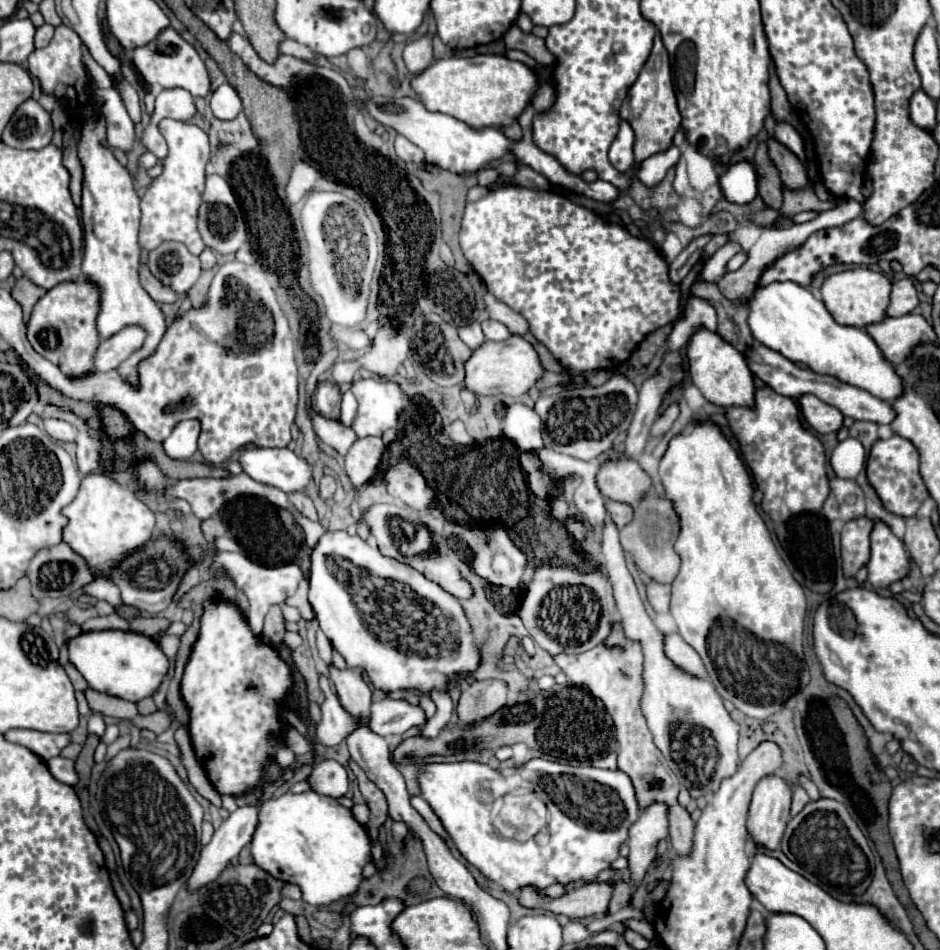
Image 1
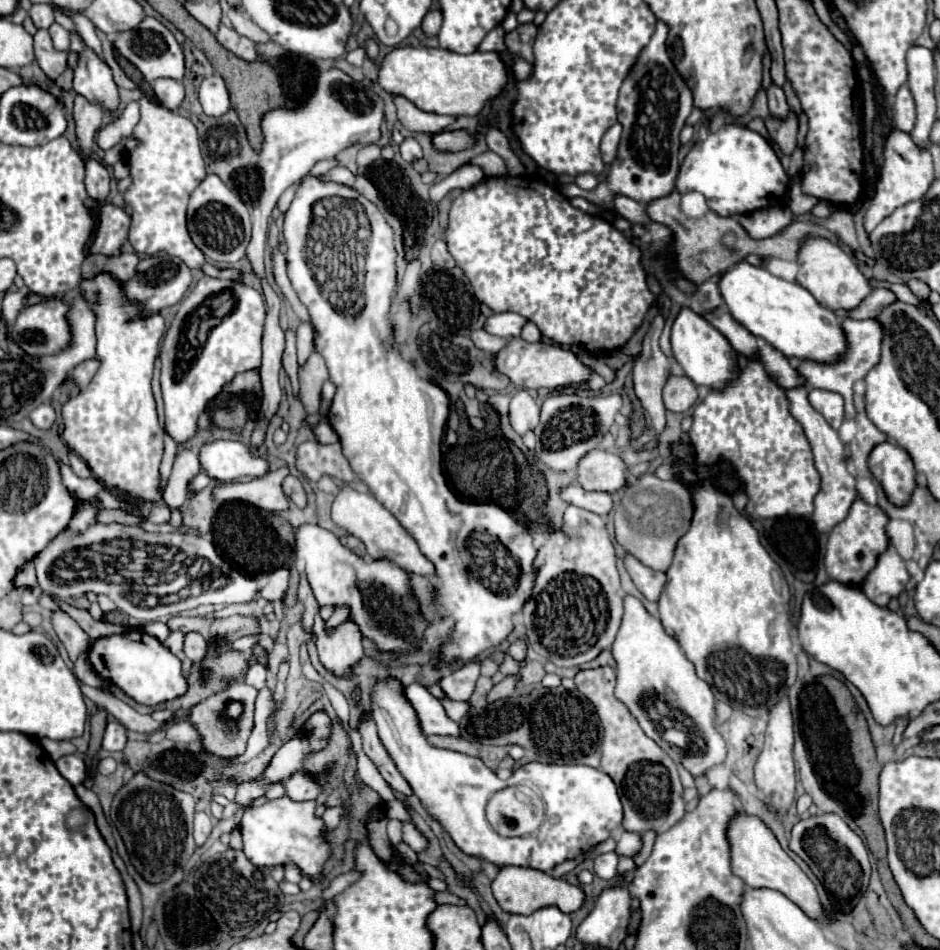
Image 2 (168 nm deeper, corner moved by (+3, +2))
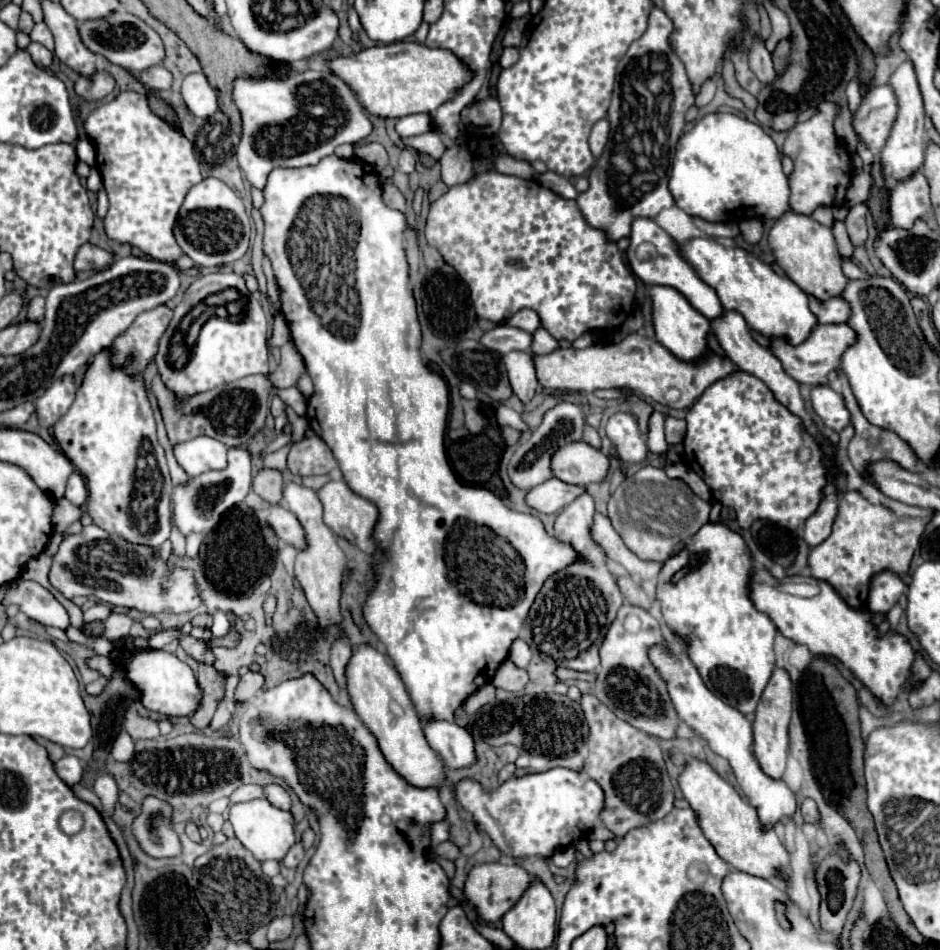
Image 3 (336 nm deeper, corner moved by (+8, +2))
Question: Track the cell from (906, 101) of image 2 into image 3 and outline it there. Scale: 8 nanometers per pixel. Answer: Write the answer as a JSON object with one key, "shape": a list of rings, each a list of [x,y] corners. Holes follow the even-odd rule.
{"shape":[[[890,85],[872,87],[862,97],[852,127],[856,135],[866,143],[866,147],[870,149],[884,147],[892,131],[892,123],[896,121],[896,111],[898,111],[898,103]]]}

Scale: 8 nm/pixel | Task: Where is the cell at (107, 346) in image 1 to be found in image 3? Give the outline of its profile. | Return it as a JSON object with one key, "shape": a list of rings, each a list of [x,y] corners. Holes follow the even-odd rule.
{"shape":[[[64,375],[52,383],[52,387],[36,401],[36,415],[40,425],[52,427],[74,403],[78,387],[74,383],[74,375]]]}

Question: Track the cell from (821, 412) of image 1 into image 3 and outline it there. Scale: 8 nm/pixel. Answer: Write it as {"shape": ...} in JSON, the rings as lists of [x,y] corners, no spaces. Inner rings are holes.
{"shape":[[[816,385],[810,389],[810,397],[812,397],[812,407],[816,415],[822,419],[826,427],[834,431],[842,431],[848,425],[850,413],[844,405],[842,395],[838,395],[832,387]]]}

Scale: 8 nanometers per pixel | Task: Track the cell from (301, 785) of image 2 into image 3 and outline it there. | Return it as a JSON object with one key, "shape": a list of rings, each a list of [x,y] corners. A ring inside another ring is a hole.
{"shape":[[[266,785],[264,791],[266,791],[268,801],[270,801],[274,807],[278,807],[278,809],[282,809],[282,811],[290,811],[292,799],[290,799],[290,791],[288,791],[286,787],[282,787],[282,785]]]}

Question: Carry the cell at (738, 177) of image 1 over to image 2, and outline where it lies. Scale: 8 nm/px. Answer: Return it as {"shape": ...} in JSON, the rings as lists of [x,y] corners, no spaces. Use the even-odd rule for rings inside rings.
{"shape":[[[729,123],[719,131],[709,131],[705,141],[691,147],[681,163],[675,189],[679,193],[697,191],[705,197],[707,207],[723,217],[743,215],[757,209],[783,203],[789,187],[789,177],[767,139],[757,131]]]}

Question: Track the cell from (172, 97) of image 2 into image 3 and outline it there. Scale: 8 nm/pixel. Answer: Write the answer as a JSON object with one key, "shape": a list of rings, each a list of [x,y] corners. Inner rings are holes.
{"shape":[[[156,65],[156,67],[150,67],[150,69],[142,71],[140,81],[142,81],[146,87],[154,89],[154,91],[166,91],[166,89],[172,87],[172,75],[170,75],[170,71],[168,71],[166,67],[162,67],[162,65]]]}

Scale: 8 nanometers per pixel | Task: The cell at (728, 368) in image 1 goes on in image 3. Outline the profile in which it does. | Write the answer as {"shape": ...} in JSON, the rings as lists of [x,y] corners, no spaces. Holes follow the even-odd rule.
{"shape":[[[664,285],[650,287],[650,295],[654,301],[656,339],[660,339],[660,343],[664,343],[664,347],[668,347],[668,351],[672,351],[672,355],[676,355],[678,359],[684,359],[686,363],[696,363],[696,359],[704,359],[704,355],[708,355],[708,351],[710,351],[710,347],[708,347],[710,321],[704,315],[700,315],[688,303],[688,299],[672,287],[664,287]]]}

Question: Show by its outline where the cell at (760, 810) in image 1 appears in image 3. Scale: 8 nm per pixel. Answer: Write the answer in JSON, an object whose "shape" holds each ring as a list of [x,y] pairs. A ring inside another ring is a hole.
{"shape":[[[776,669],[770,677],[768,687],[762,693],[762,699],[756,709],[756,719],[752,725],[754,731],[754,757],[760,763],[760,769],[772,777],[782,779],[786,769],[786,757],[788,757],[788,725],[792,714],[793,684],[786,671]]]}

